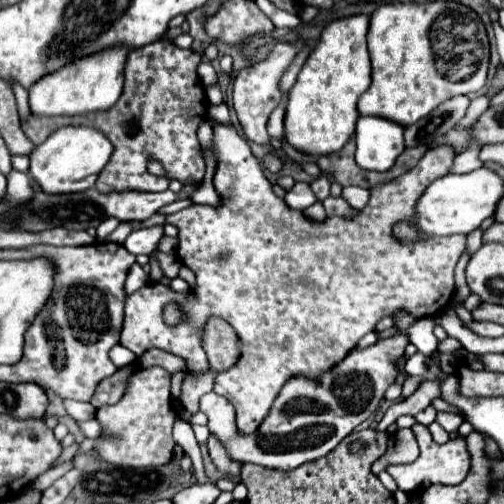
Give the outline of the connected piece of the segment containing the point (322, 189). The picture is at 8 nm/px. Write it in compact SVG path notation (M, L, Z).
M326 175L318 177L318 179L312 183L312 191L314 191L316 199L320 202L323 202L324 199L330 195L330 182L326 178Z

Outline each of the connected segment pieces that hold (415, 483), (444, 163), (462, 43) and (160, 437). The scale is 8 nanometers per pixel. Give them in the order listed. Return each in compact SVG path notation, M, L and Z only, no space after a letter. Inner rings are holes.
M416 423L416 427L412 427L412 431L414 431L416 441L420 445L420 457L414 463L408 463L408 465L392 465L392 467L388 467L388 473L398 483L398 489L402 489L404 493L412 495L412 493L424 491L426 487L430 487L434 483L456 485L456 483L460 483L468 475L468 469L470 469L470 451L466 447L466 439L464 437L456 437L456 439L450 439L448 443L440 445L440 443L436 443L432 439L432 435L430 435L426 425Z
M216 123L214 127L214 139L212 139L212 155L216 159L216 169L214 169L214 187L222 199L222 207L214 209L210 205L200 205L200 207L188 207L188 209L182 209L174 215L168 215L166 217L166 223L172 223L178 227L178 249L176 249L176 255L180 257L180 261L190 267L194 273L196 273L196 289L192 291L190 297L182 295L176 291L172 291L168 285L162 285L159 282L148 283L146 287L138 289L136 293L132 293L128 299L126 299L126 307L124 307L124 327L122 327L122 333L120 333L120 343L124 347L128 347L132 353L136 353L139 358L144 351L156 347L156 349L162 349L162 351L168 351L168 353L174 353L174 355L180 355L188 361L188 367L190 371L194 373L204 373L208 369L207 356L204 349L202 349L202 337L204 337L204 325L211 315L218 315L218 317L228 317L228 323L234 327L234 331L238 333L240 337L240 359L234 367L230 367L228 371L222 371L216 375L216 381L214 381L214 393L226 397L234 409L236 409L236 431L240 435L250 435L254 431L258 431L256 427L262 425L262 421L268 417L270 409L272 409L272 403L274 399L278 397L280 389L284 387L286 381L290 381L292 377L306 377L306 379L318 379L322 377L324 373L328 373L334 365L338 365L354 347L356 343L370 331L374 331L374 325L382 319L382 317L388 317L392 315L396 309L408 309L408 311L414 311L416 317L428 317L428 315L436 315L436 313L442 313L444 307L448 307L452 295L454 295L454 267L460 259L460 255L464 253L466 249L466 235L452 235L450 241L442 241L442 239L428 239L428 243L400 243L396 239L392 239L392 223L396 223L396 219L406 219L408 215L412 215L412 207L416 203L416 199L424 193L424 189L438 177L444 177L450 173L452 169L452 163L454 163L454 149L452 147L434 147L434 149L428 149L426 155L420 159L420 163L406 171L400 179L394 179L394 183L382 183L382 185L376 185L370 189L370 201L364 209L360 209L354 217L328 217L324 223L312 223L310 219L306 219L302 215L302 211L294 211L290 209L284 199L276 197L274 191L272 191L272 185L270 181L264 177L262 173L262 167L260 163L254 159L248 143L236 133L236 129L230 125L230 123ZM168 303L176 303L182 311L182 321L184 323L178 323L178 325L166 325L164 319L162 319L162 311Z
M444 1L380 5L370 15L370 27L366 39L372 59L372 85L364 91L364 95L358 101L360 115L376 115L390 119L402 127L408 127L426 117L446 99L480 91L486 83L490 43L478 15L464 5L444 3Z
M152 367L138 369L130 381L124 397L116 405L104 405L98 409L96 419L104 427L104 433L112 433L114 439L98 443L98 455L120 467L160 467L172 459L172 423L174 411L170 407L170 373Z

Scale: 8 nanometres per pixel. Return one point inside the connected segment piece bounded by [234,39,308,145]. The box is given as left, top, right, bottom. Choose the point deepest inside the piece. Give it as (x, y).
(257, 93)

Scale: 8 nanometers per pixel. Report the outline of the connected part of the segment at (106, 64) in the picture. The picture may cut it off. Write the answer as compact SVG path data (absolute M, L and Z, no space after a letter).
M102 51L100 55L92 55L92 59L80 59L80 63L72 63L72 67L56 71L56 75L46 75L44 79L40 79L40 83L34 83L30 89L28 103L32 115L72 117L94 111L108 111L108 107L112 107L122 95L126 55L128 51Z

